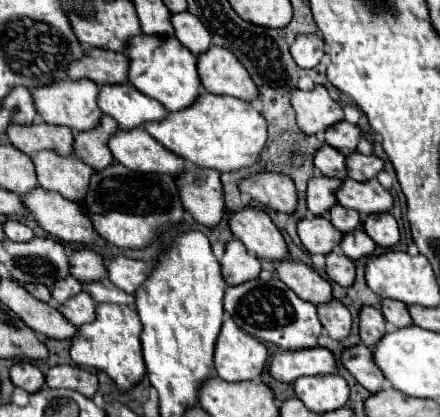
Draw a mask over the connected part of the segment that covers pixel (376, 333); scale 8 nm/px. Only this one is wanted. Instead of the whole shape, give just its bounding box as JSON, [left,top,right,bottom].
[360,306,386,346]

